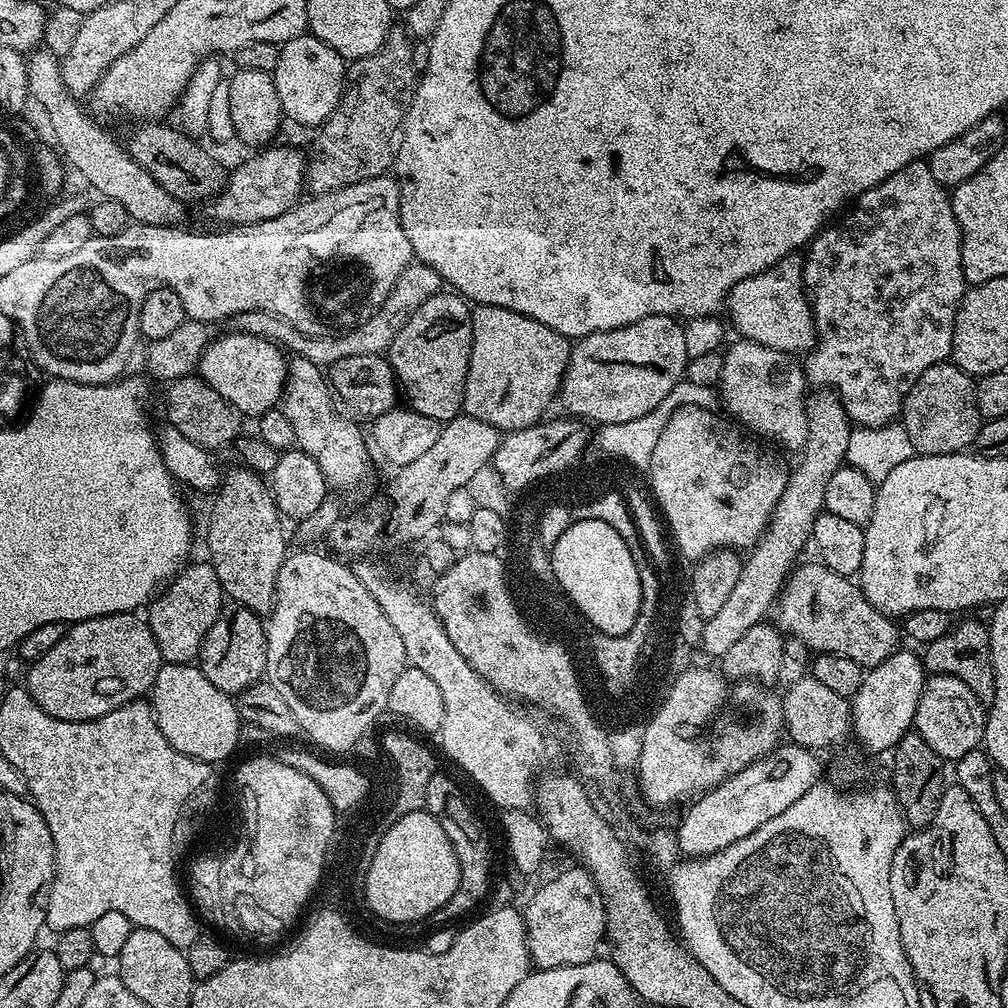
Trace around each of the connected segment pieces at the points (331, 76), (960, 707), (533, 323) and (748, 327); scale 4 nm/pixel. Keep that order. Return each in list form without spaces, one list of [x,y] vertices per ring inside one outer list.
[[[305,34],[282,45],[272,81],[278,90],[280,111],[296,124],[319,126],[334,114],[346,87],[346,61],[317,36]]]
[[[932,674],[925,679],[914,728],[926,742],[926,746],[940,755],[941,761],[958,761],[962,754],[970,754],[970,750],[981,747],[985,719],[985,705],[981,704],[974,690],[958,682],[958,678]]]
[[[476,304],[472,313],[472,353],[468,363],[468,377],[464,387],[463,411],[475,420],[493,424],[505,433],[517,432],[520,428],[531,428],[541,423],[548,403],[561,391],[561,380],[565,376],[570,353],[569,337],[558,334],[550,326],[529,316],[506,310],[502,306]]]
[[[795,255],[787,256],[785,260],[778,261],[773,268],[748,276],[728,291],[726,312],[728,308],[728,316],[732,319],[733,326],[741,332],[739,335],[743,339],[789,354],[807,353],[815,345],[816,321],[812,319],[810,296],[806,291],[806,272],[801,261],[799,264],[796,259]]]

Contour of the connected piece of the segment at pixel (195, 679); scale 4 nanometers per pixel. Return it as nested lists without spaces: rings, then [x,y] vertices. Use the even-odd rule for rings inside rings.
[[[161,663],[152,684],[150,703],[162,734],[166,734],[166,742],[190,758],[205,762],[224,760],[240,740],[242,721],[237,701],[218,690],[195,663]]]

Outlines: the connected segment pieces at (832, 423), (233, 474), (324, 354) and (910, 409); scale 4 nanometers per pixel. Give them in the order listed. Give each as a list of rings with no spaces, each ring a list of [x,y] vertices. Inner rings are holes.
[[[821,392],[809,395],[807,402],[807,440],[804,465],[791,471],[786,489],[768,520],[764,535],[753,545],[750,557],[741,565],[737,585],[718,614],[705,621],[702,631],[701,649],[721,658],[734,643],[742,638],[750,627],[761,623],[770,606],[775,605],[790,567],[796,556],[809,543],[813,524],[824,508],[826,486],[846,460],[852,423],[845,414],[839,396]]]
[[[243,466],[225,471],[208,516],[208,552],[225,597],[257,614],[268,614],[276,599],[276,583],[284,565],[282,513],[276,506],[269,481]]]
[[[413,262],[402,270],[402,274],[397,278],[396,285],[390,290],[390,294],[382,302],[382,306],[368,319],[357,324],[355,328],[343,333],[327,336],[306,336],[298,331],[290,322],[278,318],[269,312],[262,310],[250,310],[249,312],[239,312],[237,316],[231,317],[230,324],[235,331],[244,336],[257,336],[263,340],[271,340],[279,345],[293,348],[296,354],[303,359],[314,362],[321,366],[334,365],[342,358],[348,358],[351,355],[381,355],[387,353],[388,347],[394,342],[398,330],[406,326],[406,322],[426,302],[431,296],[435,296],[441,291],[442,281],[438,273],[430,266]]]
[[[945,362],[930,366],[914,382],[910,394],[906,394],[902,409],[902,423],[906,433],[913,443],[913,450],[921,456],[953,456],[955,452],[964,452],[971,449],[976,442],[976,436],[980,432],[982,417],[976,401],[976,380],[967,376],[957,364]]]

